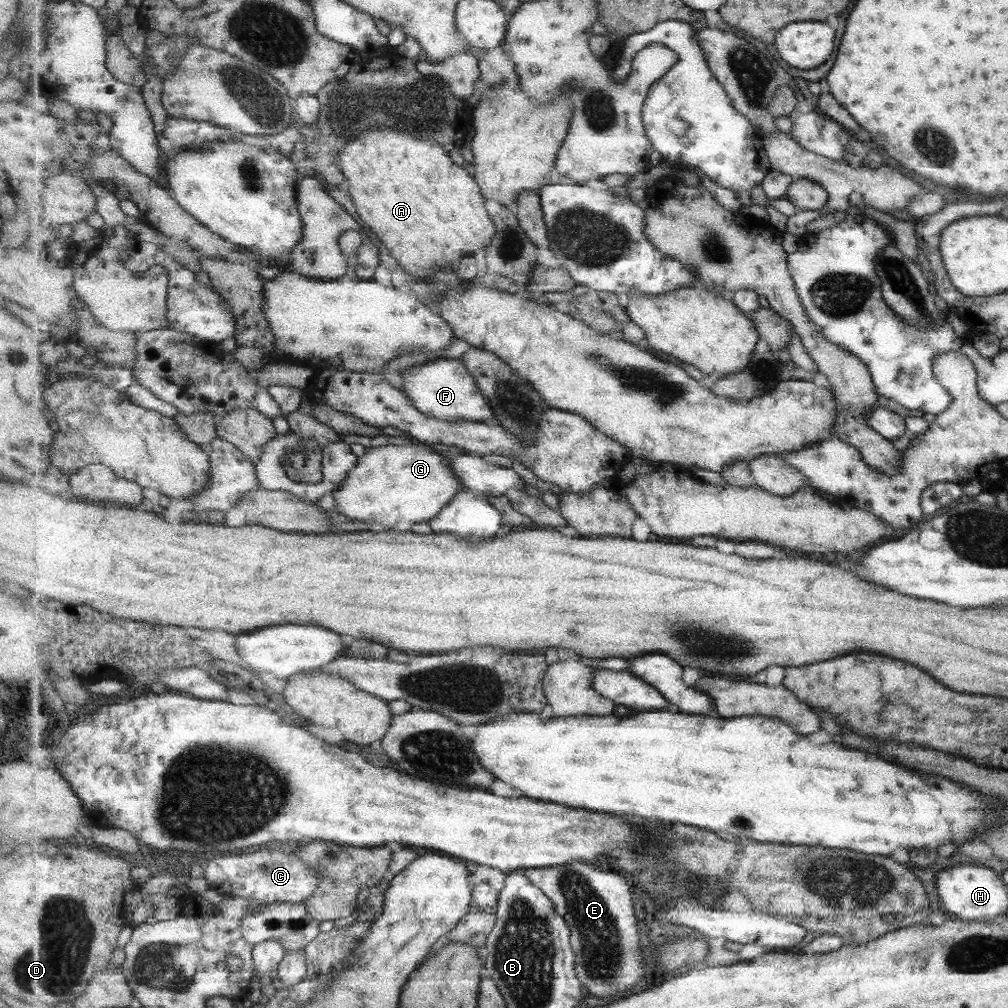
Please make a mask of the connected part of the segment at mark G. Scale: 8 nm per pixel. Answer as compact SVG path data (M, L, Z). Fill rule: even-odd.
M413 441L412 445L388 445L382 443L382 445L378 447L368 447L367 454L358 457L358 464L355 465L353 470L350 470L349 474L346 476L346 480L341 482L341 484L332 491L332 496L336 500L335 507L337 508L337 511L341 515L351 519L351 521L361 521L365 523L368 532L383 532L383 527L387 527L388 531L407 532L410 530L411 524L434 521L444 510L445 506L450 505L454 496L462 490L463 483L458 479L458 475L454 473L454 469L448 465L448 458L444 458L441 454L435 453L435 451L430 447L427 447L427 444L425 443Z

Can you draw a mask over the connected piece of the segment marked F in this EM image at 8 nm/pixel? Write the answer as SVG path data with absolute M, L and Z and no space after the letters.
M437 359L422 365L405 369L401 374L402 391L410 398L423 414L429 414L439 420L459 422L494 422L494 409L487 402L486 395L479 390L475 377L458 359Z

